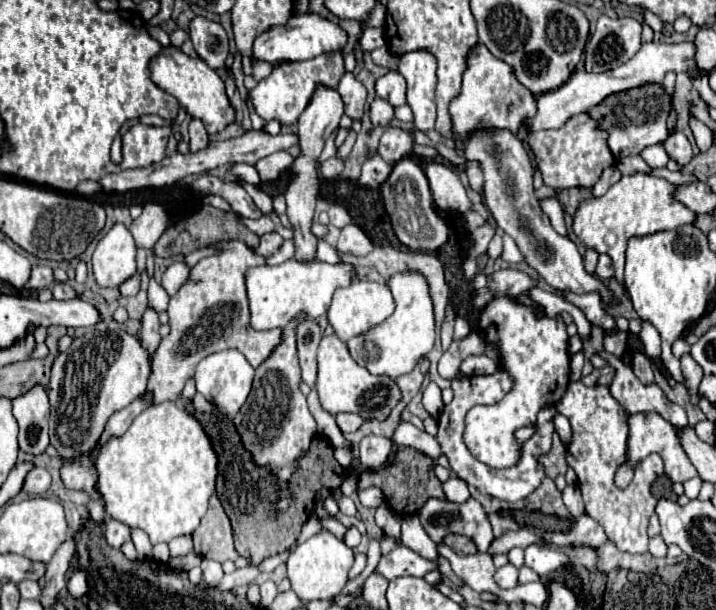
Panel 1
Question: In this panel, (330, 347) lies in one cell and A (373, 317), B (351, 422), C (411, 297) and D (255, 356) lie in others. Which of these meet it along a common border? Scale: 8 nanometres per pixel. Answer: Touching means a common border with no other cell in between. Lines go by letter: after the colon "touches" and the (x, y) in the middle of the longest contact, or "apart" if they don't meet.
A: touches (338, 338)
B: touches (352, 413)
C: touches (366, 367)
D: apart

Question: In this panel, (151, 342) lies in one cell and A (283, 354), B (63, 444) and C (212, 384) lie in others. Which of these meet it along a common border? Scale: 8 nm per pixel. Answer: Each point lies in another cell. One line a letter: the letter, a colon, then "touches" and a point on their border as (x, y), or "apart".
A: apart
B: touches (144, 349)
C: apart

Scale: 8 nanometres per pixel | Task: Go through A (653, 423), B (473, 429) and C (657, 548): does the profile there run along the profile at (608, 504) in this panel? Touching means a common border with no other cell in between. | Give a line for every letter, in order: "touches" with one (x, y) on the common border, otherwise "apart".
A: touches (635, 463)
B: touches (564, 394)
C: touches (648, 544)

